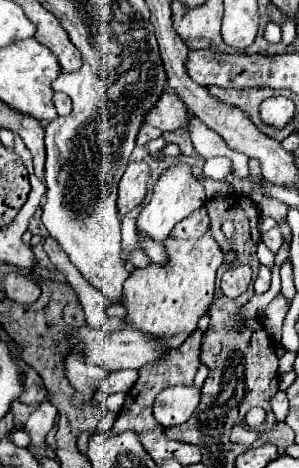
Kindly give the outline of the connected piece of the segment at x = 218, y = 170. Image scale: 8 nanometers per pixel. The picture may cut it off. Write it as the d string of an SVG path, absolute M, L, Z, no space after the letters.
M213 156L203 166L203 174L213 180L221 180L223 176L229 176L231 172L233 172L233 164L225 156Z

